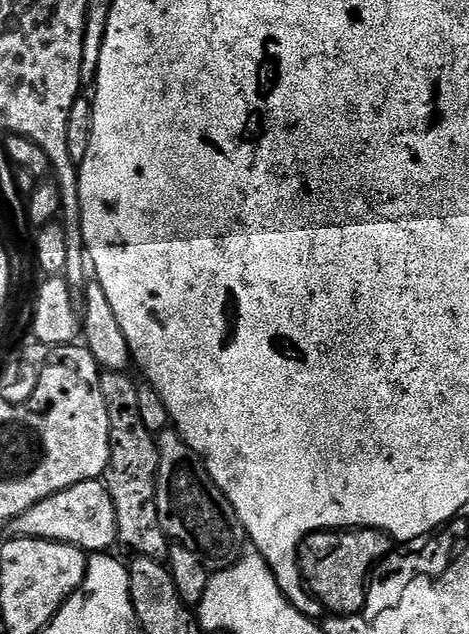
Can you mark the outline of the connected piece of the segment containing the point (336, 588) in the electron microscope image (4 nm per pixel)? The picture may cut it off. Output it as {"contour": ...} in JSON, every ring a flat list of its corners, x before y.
{"contour":[[329,525,329,531,307,531,303,537,297,537,293,569,297,569,301,593,310,597,314,606,322,605,326,614,334,617,357,615,366,608,365,591,371,570,391,551,385,545,353,545,357,532,353,525]]}

